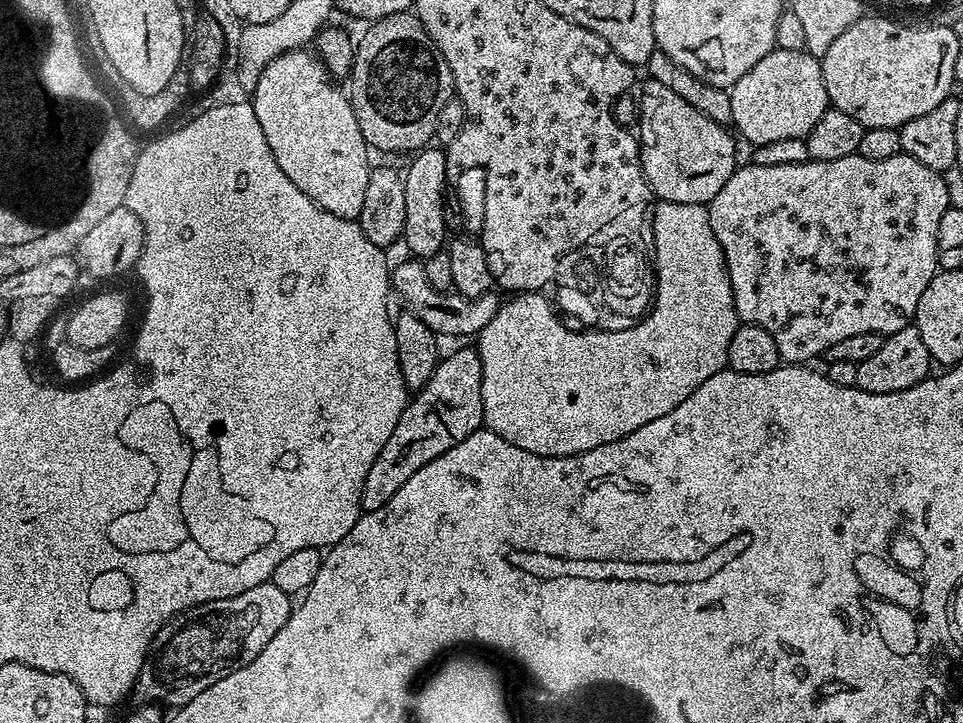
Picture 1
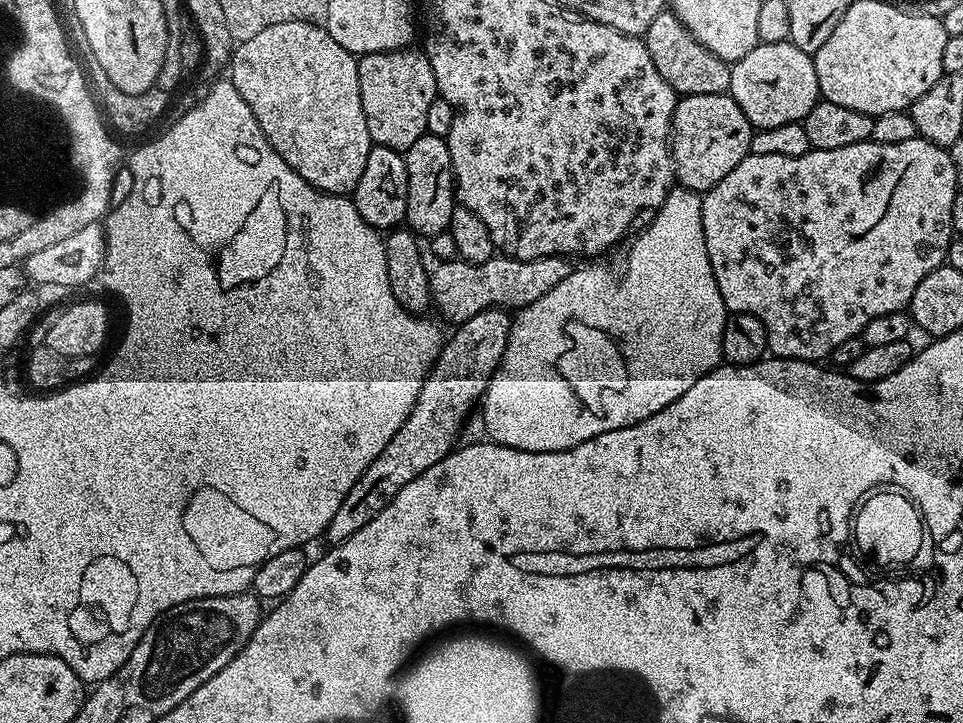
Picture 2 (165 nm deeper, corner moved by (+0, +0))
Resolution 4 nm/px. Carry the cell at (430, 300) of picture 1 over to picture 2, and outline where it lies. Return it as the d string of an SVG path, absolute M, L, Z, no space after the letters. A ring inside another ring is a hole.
M493 254L486 262L471 264L469 260L445 260L437 263L431 269L428 281L432 291L432 302L435 311L440 311L451 322L459 322L474 318L474 314L482 314L487 308L503 308L505 310L519 310L527 304L538 302L542 294L556 291L556 287L564 282L574 271L573 261L566 256L547 256L541 260L515 260L512 256Z

